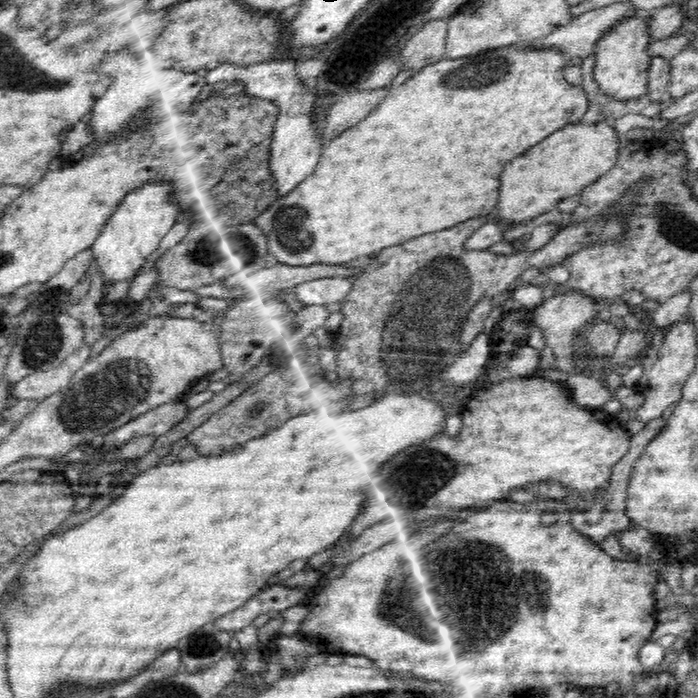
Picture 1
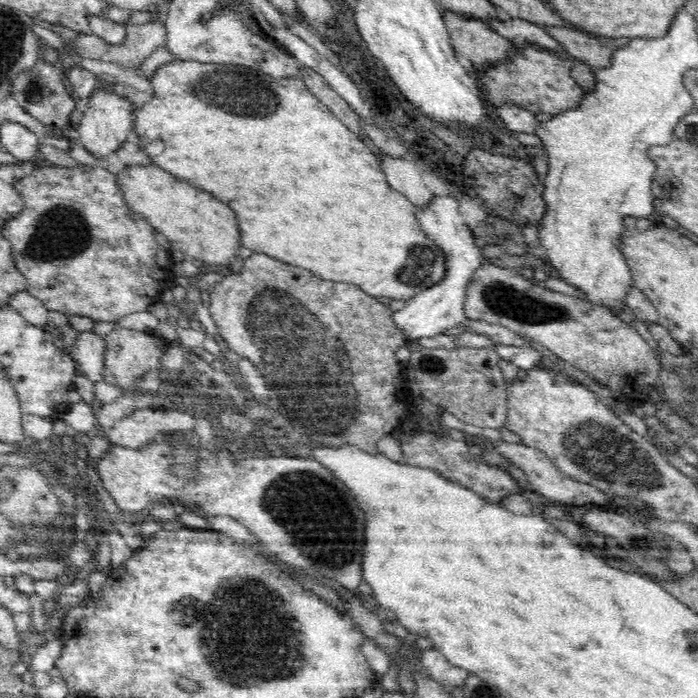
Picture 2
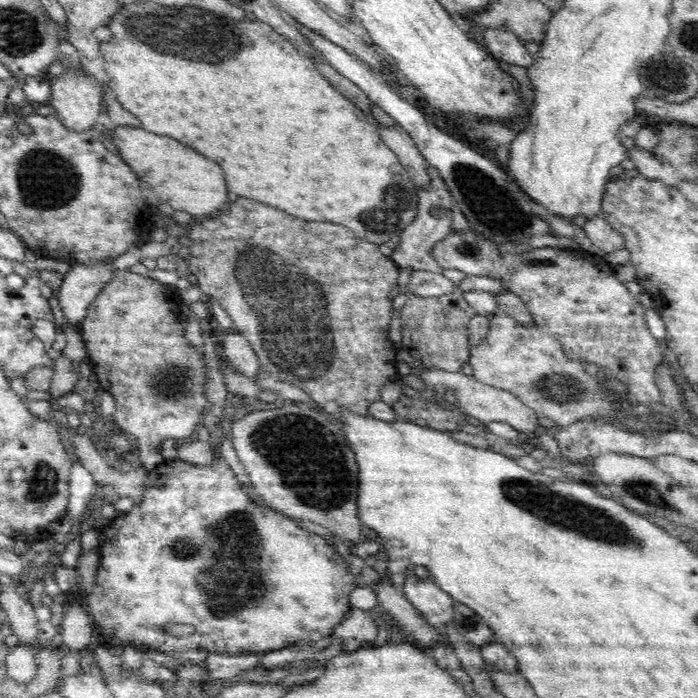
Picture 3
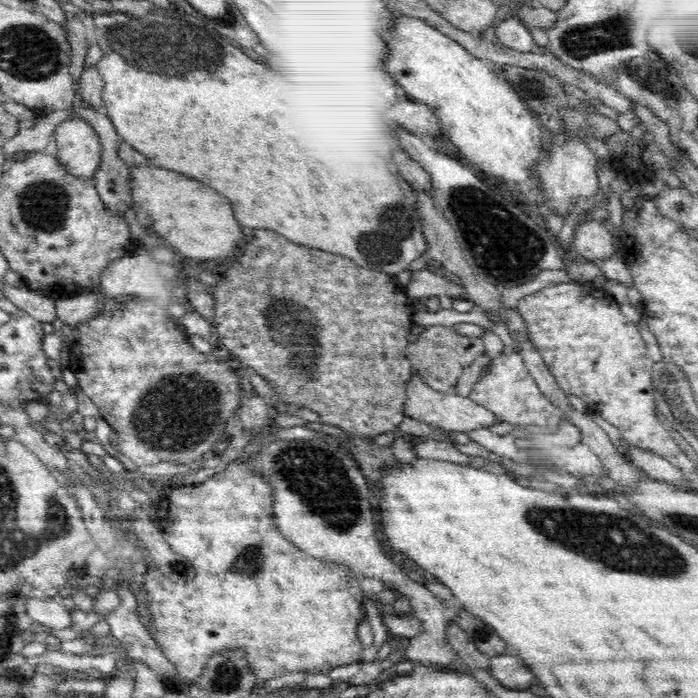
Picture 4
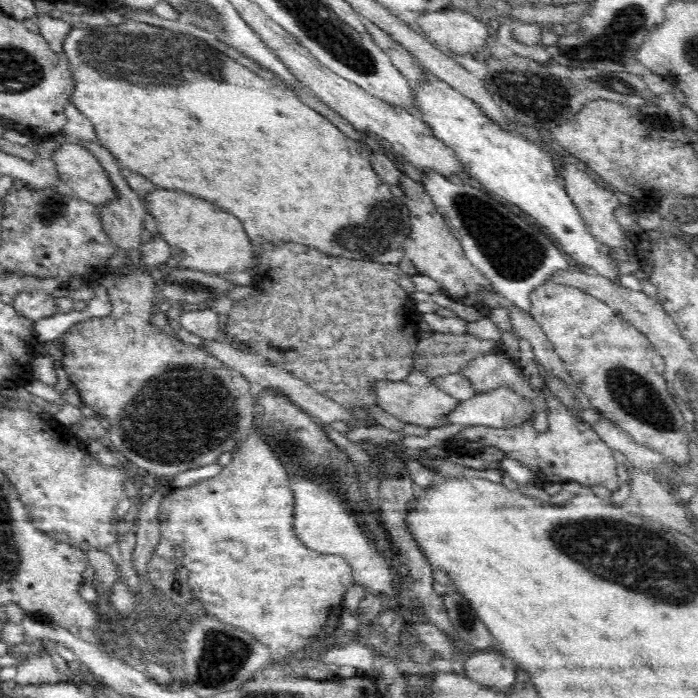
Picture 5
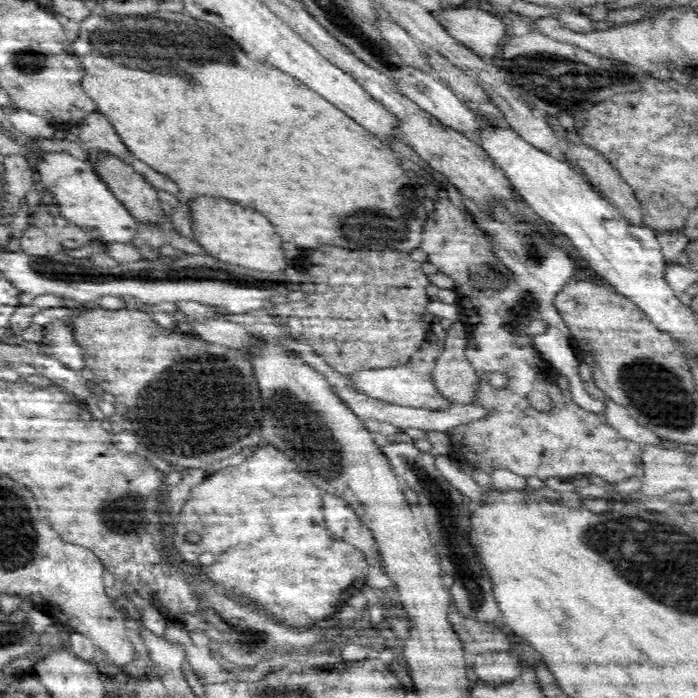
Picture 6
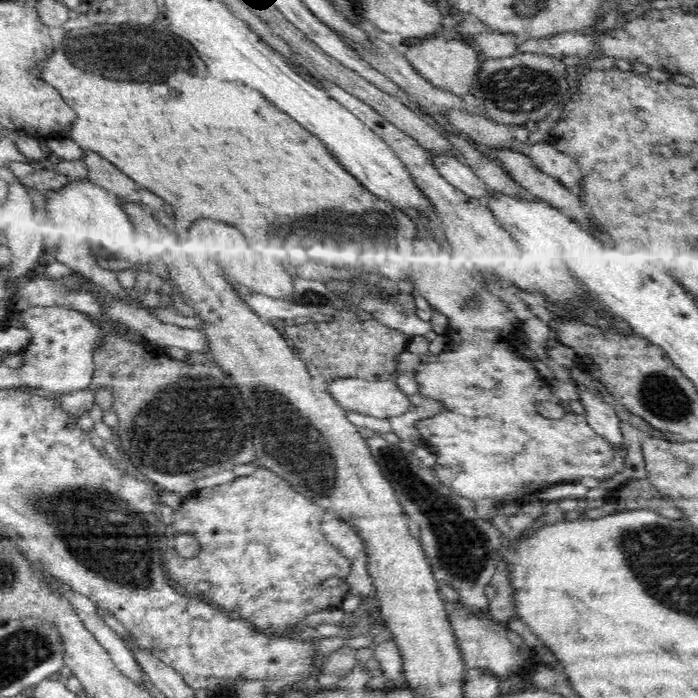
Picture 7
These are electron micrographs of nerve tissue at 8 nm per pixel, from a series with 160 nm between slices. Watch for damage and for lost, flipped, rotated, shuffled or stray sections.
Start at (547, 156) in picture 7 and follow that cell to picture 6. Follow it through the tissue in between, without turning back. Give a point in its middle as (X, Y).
(604, 176)

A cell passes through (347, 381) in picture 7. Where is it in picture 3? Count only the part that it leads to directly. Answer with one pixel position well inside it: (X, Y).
(486, 404)

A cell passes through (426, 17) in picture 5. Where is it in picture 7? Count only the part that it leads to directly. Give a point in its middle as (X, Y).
(451, 65)

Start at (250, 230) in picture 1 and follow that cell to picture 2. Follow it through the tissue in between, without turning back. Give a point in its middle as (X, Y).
(586, 337)

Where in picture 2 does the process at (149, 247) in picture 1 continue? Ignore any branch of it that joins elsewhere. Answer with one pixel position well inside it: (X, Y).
(600, 175)

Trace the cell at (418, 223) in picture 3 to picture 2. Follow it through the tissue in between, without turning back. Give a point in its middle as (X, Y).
(426, 315)

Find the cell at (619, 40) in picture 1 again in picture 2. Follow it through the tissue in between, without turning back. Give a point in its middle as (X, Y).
(107, 125)

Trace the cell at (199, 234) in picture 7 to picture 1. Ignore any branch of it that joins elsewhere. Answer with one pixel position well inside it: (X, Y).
(563, 165)

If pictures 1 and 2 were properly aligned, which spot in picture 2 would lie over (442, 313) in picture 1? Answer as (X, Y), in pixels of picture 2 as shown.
(280, 344)

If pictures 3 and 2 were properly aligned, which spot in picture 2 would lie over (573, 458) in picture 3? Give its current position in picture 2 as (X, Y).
(595, 524)

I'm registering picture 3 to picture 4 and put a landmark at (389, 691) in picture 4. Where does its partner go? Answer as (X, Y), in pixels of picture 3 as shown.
(368, 663)

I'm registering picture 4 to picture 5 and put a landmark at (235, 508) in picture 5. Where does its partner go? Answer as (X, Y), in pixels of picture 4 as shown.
(236, 510)

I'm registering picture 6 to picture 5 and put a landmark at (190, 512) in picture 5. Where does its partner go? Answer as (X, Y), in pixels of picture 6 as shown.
(207, 499)

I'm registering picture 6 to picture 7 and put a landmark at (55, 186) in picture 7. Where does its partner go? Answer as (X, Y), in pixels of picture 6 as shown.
(57, 174)

